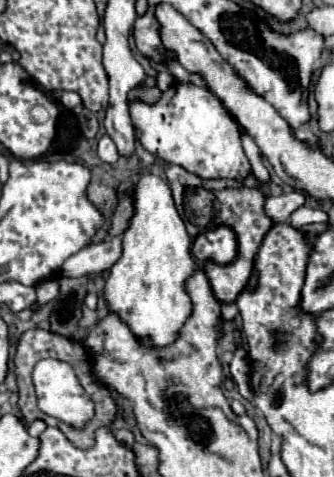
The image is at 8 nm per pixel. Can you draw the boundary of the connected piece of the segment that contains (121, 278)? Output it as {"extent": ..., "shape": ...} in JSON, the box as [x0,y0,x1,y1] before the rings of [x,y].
{"extent":[104,173,196,347],"shape":[[[142,173],[138,177],[136,189],[134,189],[134,199],[136,199],[134,217],[130,221],[130,227],[122,235],[124,251],[122,251],[122,257],[118,259],[118,263],[110,269],[110,277],[104,287],[104,299],[108,303],[108,309],[112,313],[116,313],[130,327],[130,331],[134,335],[138,335],[138,339],[144,345],[166,347],[178,339],[182,325],[186,323],[186,319],[192,315],[192,309],[194,309],[190,295],[186,291],[186,281],[196,271],[196,263],[190,255],[192,237],[188,235],[184,221],[180,219],[180,215],[174,207],[170,187],[162,177],[158,177],[154,173]]]}

